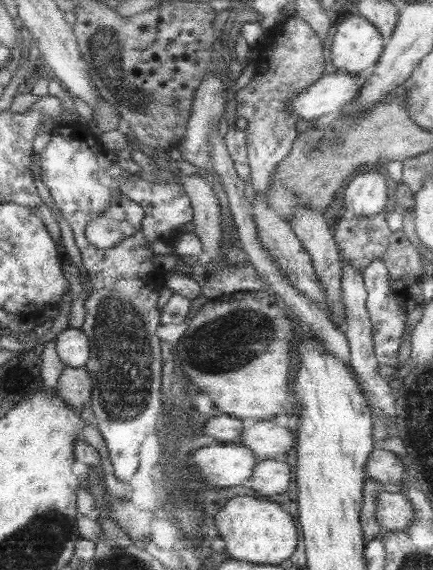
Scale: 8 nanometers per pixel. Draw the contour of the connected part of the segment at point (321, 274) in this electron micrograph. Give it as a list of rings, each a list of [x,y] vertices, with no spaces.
[[[302,205],[296,209],[290,224],[292,225],[292,230],[295,232],[295,236],[302,243],[303,249],[311,257],[315,275],[319,278],[321,288],[324,290],[325,300],[327,300],[327,304],[331,308],[331,313],[328,313],[328,315],[331,317],[333,324],[344,331],[346,321],[345,311],[343,311],[343,301],[341,301],[341,260],[339,260],[340,252],[337,248],[332,229],[327,226],[323,212],[313,211],[312,209],[302,207]]]

